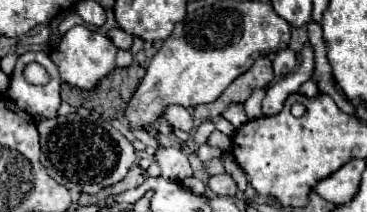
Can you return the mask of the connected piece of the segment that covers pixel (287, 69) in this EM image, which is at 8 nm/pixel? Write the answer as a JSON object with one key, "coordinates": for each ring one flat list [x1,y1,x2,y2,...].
{"coordinates":[[292,48,280,50,274,56,274,74,276,74,276,78,282,78,282,74,290,74,296,64,298,64,298,56]]}

